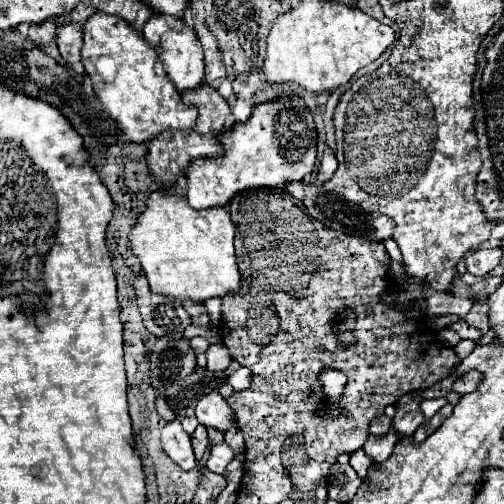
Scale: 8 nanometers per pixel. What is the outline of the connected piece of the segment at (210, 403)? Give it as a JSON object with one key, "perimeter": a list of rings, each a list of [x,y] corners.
{"perimeter":[[[212,391],[212,393],[204,395],[196,403],[196,419],[202,425],[214,427],[218,431],[226,431],[226,429],[230,429],[234,425],[234,413],[226,405],[224,397],[218,391]]]}

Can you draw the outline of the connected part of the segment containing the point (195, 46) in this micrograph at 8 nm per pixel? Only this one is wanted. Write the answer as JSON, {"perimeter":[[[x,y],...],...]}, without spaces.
{"perimeter":[[[154,13],[150,17],[150,21],[144,25],[142,33],[160,53],[160,61],[164,63],[164,69],[166,69],[168,77],[174,81],[178,91],[194,89],[202,83],[202,79],[204,79],[204,49],[196,37],[194,27],[188,21],[172,17],[172,15]]]}

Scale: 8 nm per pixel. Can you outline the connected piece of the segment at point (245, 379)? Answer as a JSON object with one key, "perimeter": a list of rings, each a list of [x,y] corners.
{"perimeter":[[[240,367],[238,371],[234,371],[230,377],[228,377],[228,383],[238,391],[240,387],[250,387],[252,383],[252,371],[248,371],[246,367]]]}

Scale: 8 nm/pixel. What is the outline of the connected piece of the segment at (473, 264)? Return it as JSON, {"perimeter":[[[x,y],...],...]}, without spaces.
{"perimeter":[[[478,249],[466,257],[466,267],[470,275],[484,277],[500,263],[502,249]]]}

